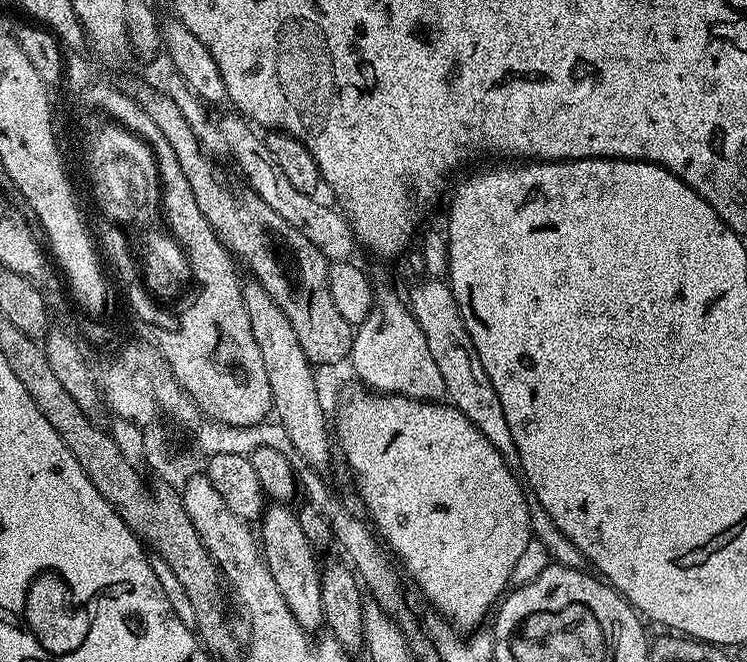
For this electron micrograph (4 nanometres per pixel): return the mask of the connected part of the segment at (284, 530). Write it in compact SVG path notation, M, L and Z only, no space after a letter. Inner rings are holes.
M269 503L258 521L258 539L274 582L278 582L278 590L282 590L294 618L298 618L300 625L312 634L315 633L315 628L325 627L320 585L321 565L316 564L317 549L310 542L310 538L306 538L297 509L290 507L292 506L287 503Z

